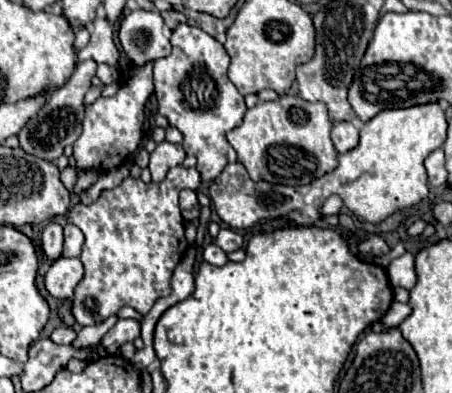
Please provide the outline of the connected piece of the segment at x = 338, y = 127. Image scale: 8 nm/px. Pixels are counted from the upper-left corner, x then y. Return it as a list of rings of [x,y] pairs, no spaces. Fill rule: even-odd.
[[[335,122],[331,130],[331,140],[335,150],[343,154],[359,144],[359,130],[351,122]]]

